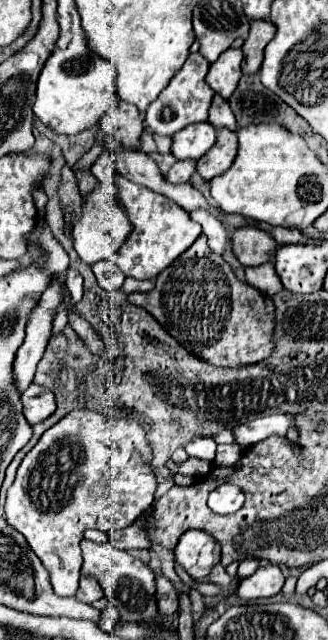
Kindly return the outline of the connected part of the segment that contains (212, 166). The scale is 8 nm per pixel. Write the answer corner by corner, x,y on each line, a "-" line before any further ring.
219,130
213,150
209,150
209,154
203,154
197,160
197,172
205,180
219,176
221,172
225,172
233,164
235,154
237,154
237,146
239,146
239,142
237,142
237,134
233,130

